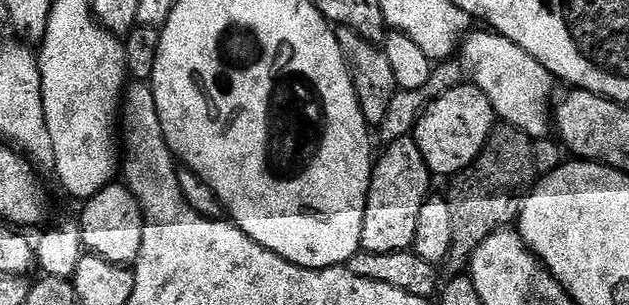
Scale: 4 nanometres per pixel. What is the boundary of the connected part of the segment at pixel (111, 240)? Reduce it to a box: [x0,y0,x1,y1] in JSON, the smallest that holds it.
[81,182,143,265]

